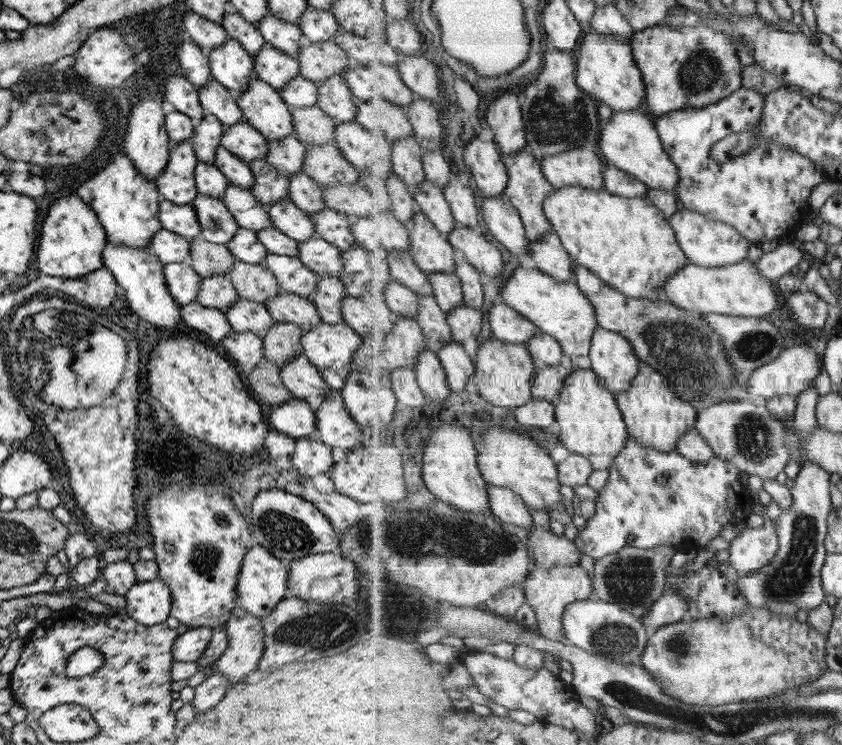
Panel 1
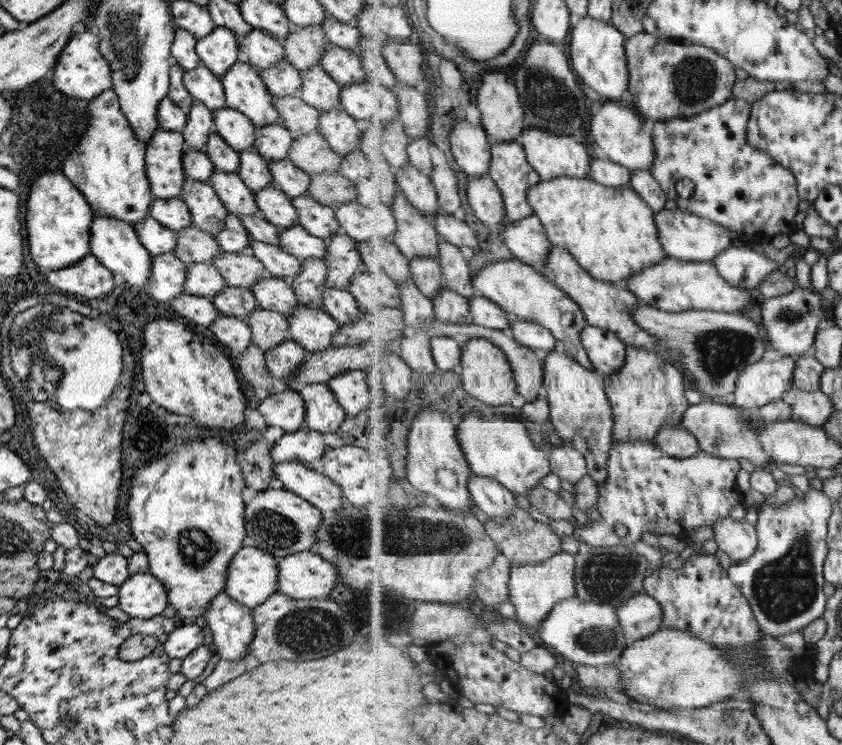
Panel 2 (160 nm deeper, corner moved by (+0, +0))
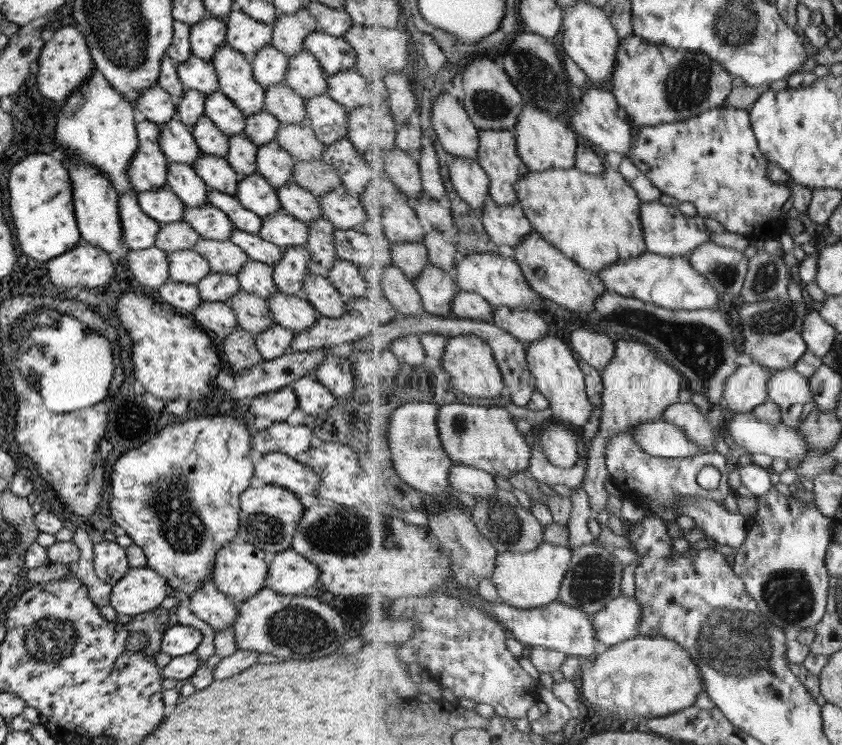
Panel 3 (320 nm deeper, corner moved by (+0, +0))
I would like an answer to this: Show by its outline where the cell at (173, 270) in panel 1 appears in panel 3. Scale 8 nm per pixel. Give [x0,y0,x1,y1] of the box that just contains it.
[125,246,169,291]

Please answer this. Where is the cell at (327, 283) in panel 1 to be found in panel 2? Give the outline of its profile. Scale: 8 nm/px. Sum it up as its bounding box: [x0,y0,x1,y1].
[288,257,327,310]

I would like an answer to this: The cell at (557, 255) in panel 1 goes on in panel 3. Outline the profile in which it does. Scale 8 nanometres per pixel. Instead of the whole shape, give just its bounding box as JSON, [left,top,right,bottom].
[482,198,535,246]

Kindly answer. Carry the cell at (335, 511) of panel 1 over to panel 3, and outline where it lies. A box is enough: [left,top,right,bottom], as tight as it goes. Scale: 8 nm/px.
[253,452,319,496]

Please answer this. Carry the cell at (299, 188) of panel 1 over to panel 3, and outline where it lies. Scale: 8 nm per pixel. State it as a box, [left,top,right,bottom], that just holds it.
[255,141,294,189]

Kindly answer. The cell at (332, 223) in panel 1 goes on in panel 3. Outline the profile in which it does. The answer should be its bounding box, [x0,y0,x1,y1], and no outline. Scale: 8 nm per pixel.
[275,181,323,225]

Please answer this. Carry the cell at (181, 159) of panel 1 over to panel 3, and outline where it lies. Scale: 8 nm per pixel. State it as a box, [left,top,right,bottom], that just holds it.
[126,117,167,191]

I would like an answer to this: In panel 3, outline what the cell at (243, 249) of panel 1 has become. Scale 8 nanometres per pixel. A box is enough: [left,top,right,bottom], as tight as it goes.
[182,204,234,240]

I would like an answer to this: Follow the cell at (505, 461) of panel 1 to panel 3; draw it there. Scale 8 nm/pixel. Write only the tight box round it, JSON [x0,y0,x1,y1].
[439,404,531,480]

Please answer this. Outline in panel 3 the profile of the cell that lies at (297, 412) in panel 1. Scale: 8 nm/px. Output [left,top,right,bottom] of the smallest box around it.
[248,387,297,422]

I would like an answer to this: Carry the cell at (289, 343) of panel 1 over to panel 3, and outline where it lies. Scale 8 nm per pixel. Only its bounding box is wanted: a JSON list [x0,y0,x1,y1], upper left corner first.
[227,291,274,336]

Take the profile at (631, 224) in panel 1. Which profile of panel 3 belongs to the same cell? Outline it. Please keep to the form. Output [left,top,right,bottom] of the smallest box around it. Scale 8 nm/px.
[514,160,648,274]

